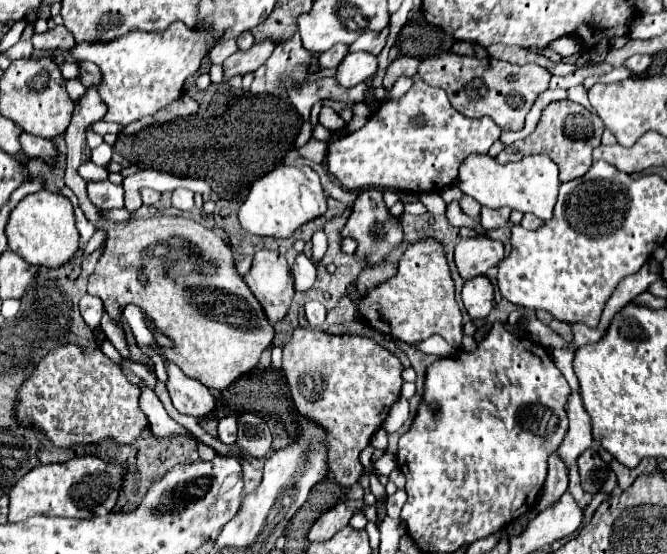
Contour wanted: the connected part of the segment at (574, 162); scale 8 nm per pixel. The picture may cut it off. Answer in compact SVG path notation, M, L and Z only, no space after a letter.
M572 100L550 102L542 112L542 118L540 118L536 130L528 138L514 142L510 148L502 150L496 156L496 160L500 164L506 164L506 162L516 162L524 156L546 154L560 168L560 182L568 182L568 180L580 178L582 174L588 172L588 168L592 166L592 150L600 144L602 132L604 132L604 124L598 114L584 110L580 104L576 104Z

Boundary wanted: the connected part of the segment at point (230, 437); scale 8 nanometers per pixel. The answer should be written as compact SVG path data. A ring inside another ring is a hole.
M226 416L218 422L218 440L224 444L234 444L236 440L236 424L238 418L236 416Z

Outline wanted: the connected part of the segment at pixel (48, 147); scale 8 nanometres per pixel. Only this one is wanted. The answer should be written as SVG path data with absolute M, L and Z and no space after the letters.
M22 132L20 144L22 144L22 152L24 152L28 158L44 158L44 160L52 162L54 156L56 156L56 148L54 148L52 140L44 140L44 138L34 136L34 134Z

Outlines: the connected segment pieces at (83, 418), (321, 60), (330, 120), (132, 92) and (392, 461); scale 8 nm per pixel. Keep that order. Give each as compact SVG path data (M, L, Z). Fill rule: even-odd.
M60 344L56 346L54 350L50 350L32 370L32 374L20 384L20 390L18 390L18 396L16 396L16 418L18 418L18 426L24 426L24 428L38 428L56 448L70 448L70 446L76 446L76 444L100 444L102 440L112 440L114 444L132 444L140 434L142 430L148 426L148 418L146 414L142 412L140 408L140 388L134 386L126 374L120 370L120 366L116 362L112 362L102 350L98 348L82 348L82 346L76 346L76 344Z
M332 46L330 50L326 50L326 52L322 52L322 54L318 56L318 66L320 66L322 70L326 70L326 68L336 68L346 54L348 54L348 46Z
M324 106L322 112L320 112L320 124L326 126L326 128L330 128L330 130L340 130L340 128L344 128L346 122L344 122L344 120L340 118L340 114L336 114L332 108Z
M178 22L164 32L130 32L106 44L80 42L72 48L72 56L94 62L102 70L102 86L98 87L98 93L108 104L104 120L126 126L156 114L172 100L180 98L186 78L196 74L210 46L212 34L208 30L190 30Z
M386 452L382 458L376 460L376 472L378 472L378 474L388 476L394 468L396 468L396 456L394 456L394 454L388 454L388 452Z

